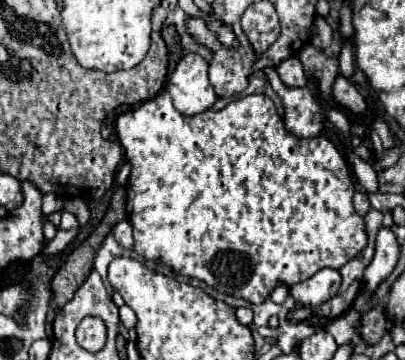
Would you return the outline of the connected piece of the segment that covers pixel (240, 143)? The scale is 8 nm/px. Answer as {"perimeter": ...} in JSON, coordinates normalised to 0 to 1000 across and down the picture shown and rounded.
{"perimeter":[[[400,247],[385,269],[356,281],[341,303],[306,314],[286,342],[286,364],[291,364],[291,386],[306,408],[311,442],[326,458],[326,475],[316,492],[316,519],[311,519],[311,597],[331,631],[331,697],[360,719],[400,725],[405,736],[425,742],[444,764],[484,769],[484,775],[514,786],[519,797],[538,803],[543,814],[568,814],[578,825],[598,825],[598,831],[637,847],[652,831],[662,831],[667,814],[686,792],[721,797],[721,792],[770,769],[780,753],[790,753],[800,742],[840,747],[840,742],[849,742],[849,731],[874,719],[904,686],[899,608],[879,592],[874,564],[869,564],[879,525],[874,525],[874,508],[864,492],[864,464],[859,464],[854,442],[835,425],[825,397],[815,397],[805,381],[736,386],[721,369],[711,369],[696,331],[681,314],[672,275],[657,264],[612,264],[602,275],[563,286],[543,308],[514,303],[479,325],[454,325],[430,303],[430,292],[420,281],[420,258],[410,247]]]}

